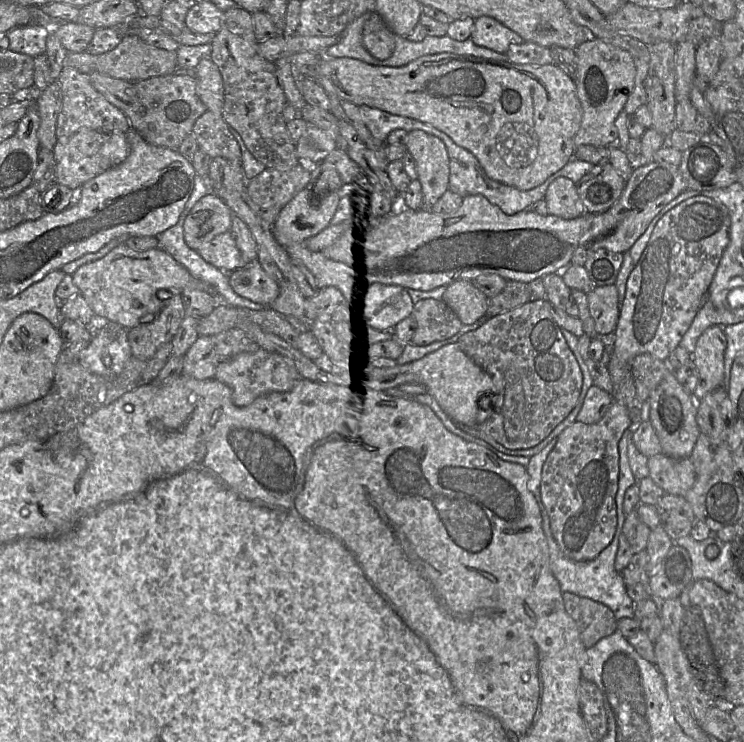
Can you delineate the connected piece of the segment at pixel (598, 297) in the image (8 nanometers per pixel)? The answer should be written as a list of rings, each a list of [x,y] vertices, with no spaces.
[[[615,284],[596,286],[587,294],[589,311],[599,336],[615,332],[620,302]]]

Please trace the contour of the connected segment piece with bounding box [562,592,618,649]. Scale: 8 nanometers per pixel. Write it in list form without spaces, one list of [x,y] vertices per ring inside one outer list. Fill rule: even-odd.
[[[562,593],[565,610],[575,621],[581,641],[586,649],[617,631],[613,611],[603,603],[574,593]]]

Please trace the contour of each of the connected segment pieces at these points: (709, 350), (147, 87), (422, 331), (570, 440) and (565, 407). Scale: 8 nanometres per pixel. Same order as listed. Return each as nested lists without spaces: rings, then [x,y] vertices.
[[[712,325],[698,338],[692,359],[697,368],[693,398],[700,401],[709,392],[723,387],[724,354],[727,340],[723,327]]]
[[[174,73],[134,84],[143,105],[141,127],[137,132],[148,144],[178,150],[182,141],[192,133],[196,120],[207,110],[196,94],[195,76],[193,73]]]
[[[426,298],[414,303],[416,330],[411,342],[425,346],[456,335],[463,326],[457,314],[442,300]]]
[[[613,401],[607,413],[598,422],[594,424],[585,424],[580,421],[575,421],[571,426],[567,427],[557,438],[554,448],[551,450],[543,464],[541,472],[540,496],[549,516],[550,530],[561,552],[573,561],[590,561],[595,559],[611,543],[615,536],[617,528],[616,494],[618,491],[620,471],[620,455],[618,446],[624,432],[632,429],[633,421],[629,415],[628,409],[624,405]]]
[[[545,298],[539,300],[531,300],[513,310],[488,318],[486,322],[484,322],[476,330],[469,331],[463,334],[458,339],[457,343],[460,349],[470,359],[472,359],[485,372],[491,375],[493,383],[497,388],[497,395],[482,395],[482,400],[480,404],[481,406],[478,405],[479,414],[484,416],[486,413],[488,413],[487,418],[485,421],[478,424],[477,426],[471,427],[490,436],[497,443],[501,444],[504,448],[516,450],[527,449],[536,446],[550,435],[550,433],[558,426],[558,424],[560,424],[569,415],[569,413],[573,410],[573,408],[578,402],[581,388],[583,385],[583,374],[573,352],[571,351],[563,333],[561,332],[561,328],[553,319],[549,309],[547,308]]]

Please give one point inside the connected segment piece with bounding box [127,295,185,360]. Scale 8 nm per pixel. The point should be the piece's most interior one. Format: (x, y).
(144, 340)

